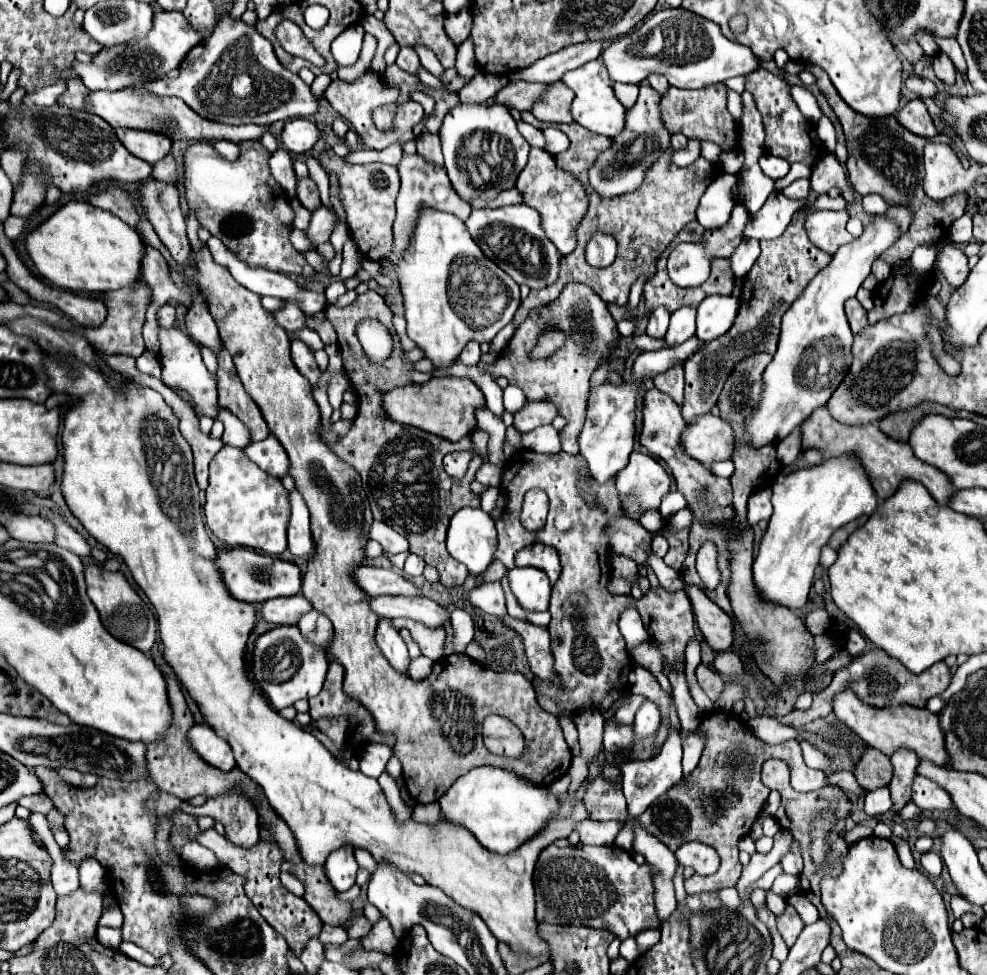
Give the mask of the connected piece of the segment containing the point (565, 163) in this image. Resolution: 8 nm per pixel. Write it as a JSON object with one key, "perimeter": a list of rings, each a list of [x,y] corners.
{"perimeter":[[[567,123],[567,125],[555,125],[555,127],[561,129],[571,141],[569,151],[555,157],[557,167],[575,175],[575,179],[585,183],[587,169],[591,167],[593,157],[597,157],[603,149],[607,149],[611,145],[611,139],[591,133],[585,127],[581,127],[579,123]]]}

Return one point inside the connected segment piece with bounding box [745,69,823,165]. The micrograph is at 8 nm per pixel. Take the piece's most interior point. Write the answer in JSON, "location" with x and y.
{"location":[789,135]}

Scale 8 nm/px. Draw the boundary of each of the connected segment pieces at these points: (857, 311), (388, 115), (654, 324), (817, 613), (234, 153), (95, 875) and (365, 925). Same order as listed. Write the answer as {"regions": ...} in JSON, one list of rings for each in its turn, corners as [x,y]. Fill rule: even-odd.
{"regions":[[[[853,297],[853,299],[847,299],[845,303],[845,313],[849,317],[849,325],[851,325],[851,331],[857,335],[863,327],[867,327],[867,311],[861,307],[861,303]]],[[[385,105],[385,107],[375,109],[375,113],[373,113],[375,127],[379,127],[381,131],[389,131],[393,127],[393,117],[397,113],[397,107],[399,105]]],[[[657,307],[655,313],[651,313],[651,317],[649,317],[647,335],[661,339],[667,333],[667,325],[669,325],[669,311],[665,307]]],[[[815,609],[805,617],[805,627],[813,635],[821,635],[821,633],[829,631],[829,625],[831,625],[831,617],[825,609]]],[[[215,141],[215,149],[225,157],[225,159],[237,159],[239,157],[239,147],[231,141]]],[[[83,859],[83,865],[79,865],[79,875],[81,875],[81,887],[83,889],[107,889],[105,883],[105,869],[97,859]]],[[[353,915],[345,929],[347,929],[349,939],[361,939],[371,931],[371,923],[369,923],[369,919],[365,915]]]]}

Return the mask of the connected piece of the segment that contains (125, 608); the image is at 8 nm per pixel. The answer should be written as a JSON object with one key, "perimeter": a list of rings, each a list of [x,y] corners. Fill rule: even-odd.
{"perimeter":[[[93,563],[85,567],[85,583],[87,583],[87,595],[97,607],[101,621],[105,629],[119,641],[137,647],[139,651],[149,651],[157,641],[157,619],[151,611],[151,607],[137,595],[137,591],[129,585],[125,575],[121,571],[107,571],[101,565]]]}

